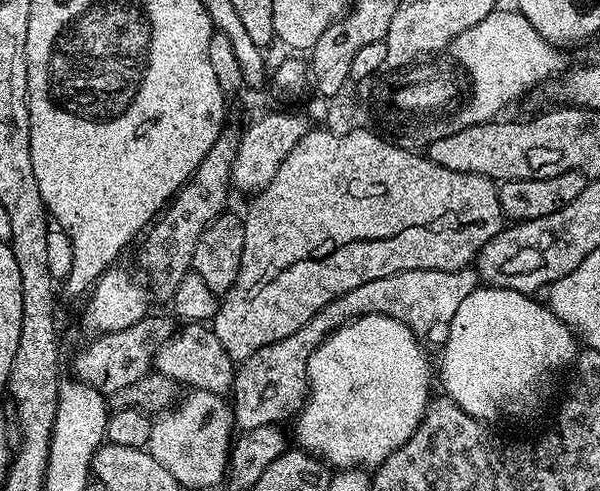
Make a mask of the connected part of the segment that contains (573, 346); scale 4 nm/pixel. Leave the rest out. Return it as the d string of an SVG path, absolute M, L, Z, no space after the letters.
M482 285L459 304L451 320L451 332L439 350L439 386L441 382L442 391L480 422L521 418L540 404L553 374L572 367L579 353L576 341L569 325L536 297Z

